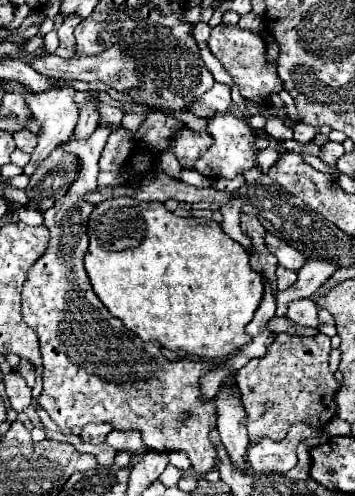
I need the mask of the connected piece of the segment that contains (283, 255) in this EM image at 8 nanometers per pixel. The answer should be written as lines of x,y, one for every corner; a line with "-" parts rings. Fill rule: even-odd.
272,234
266,236
266,246
268,246
268,250
278,258
278,264
284,266
284,268
288,268
288,270
298,272
298,270
306,264
306,258
304,258
298,250
294,250
292,246
288,246
286,242
278,240
278,238
272,236

